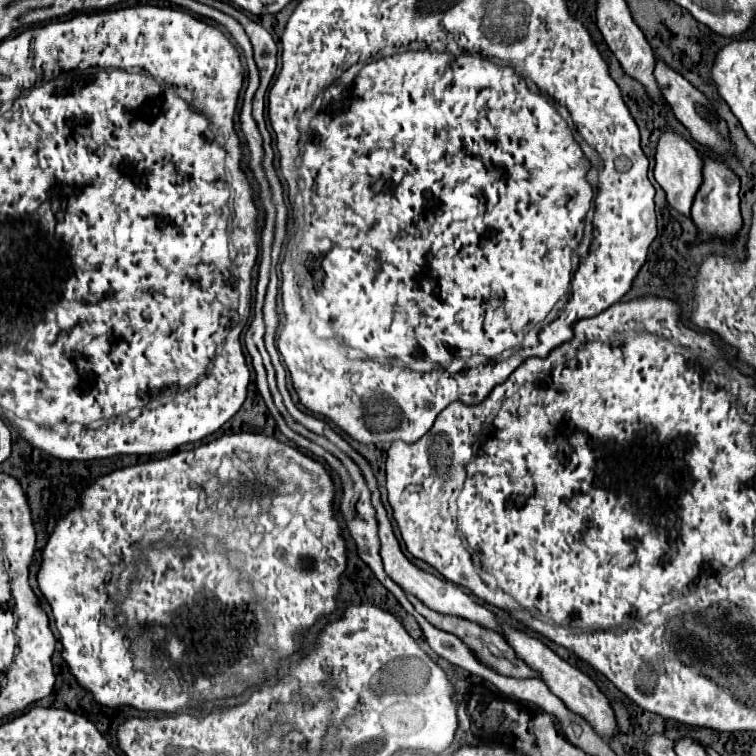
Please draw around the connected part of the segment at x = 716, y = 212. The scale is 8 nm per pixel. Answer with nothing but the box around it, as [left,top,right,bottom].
[691,155,741,239]

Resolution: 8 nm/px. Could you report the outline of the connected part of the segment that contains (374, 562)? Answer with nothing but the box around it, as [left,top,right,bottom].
[249,347,395,595]

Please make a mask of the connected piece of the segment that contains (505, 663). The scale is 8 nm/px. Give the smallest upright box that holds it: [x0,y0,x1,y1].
[405,593,535,677]

